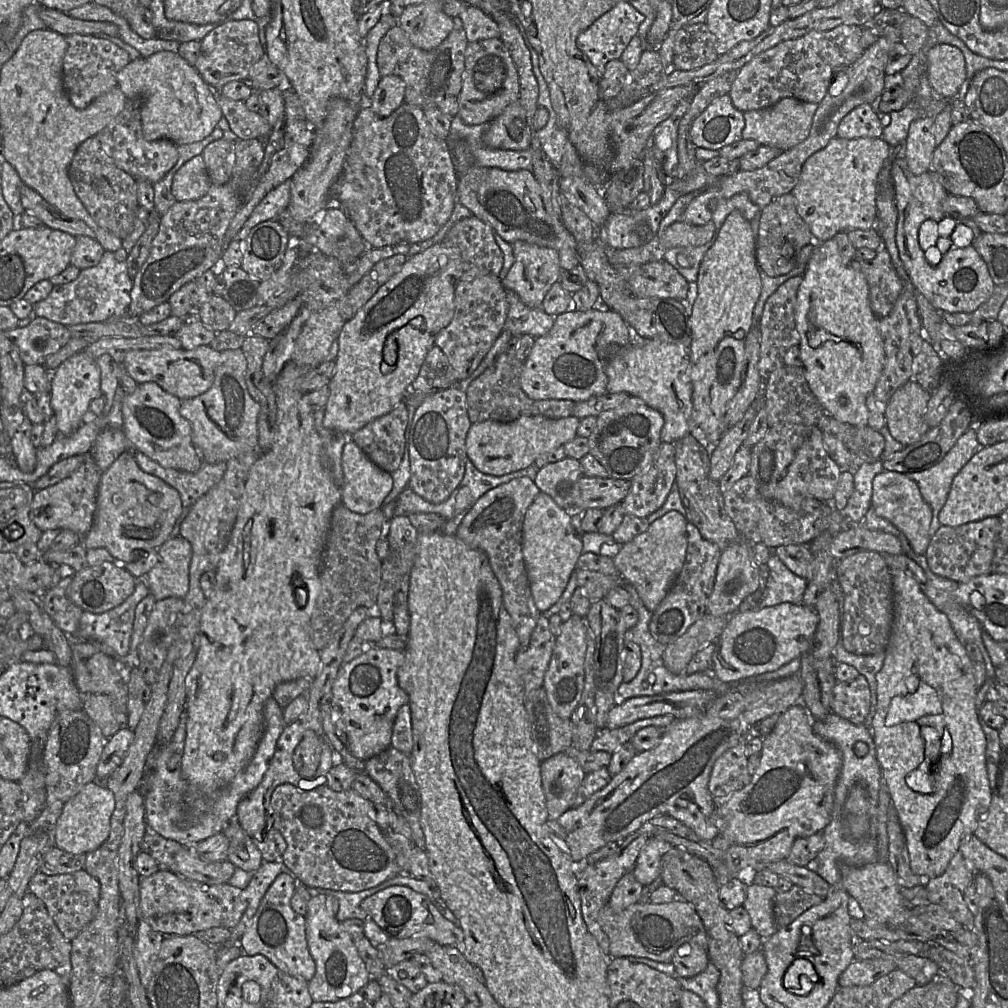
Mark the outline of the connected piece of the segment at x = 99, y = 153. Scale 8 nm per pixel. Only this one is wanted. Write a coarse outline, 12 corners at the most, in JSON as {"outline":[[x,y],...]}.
{"outline":[[96,136],[69,166],[77,197],[121,240],[139,209],[137,181]]}

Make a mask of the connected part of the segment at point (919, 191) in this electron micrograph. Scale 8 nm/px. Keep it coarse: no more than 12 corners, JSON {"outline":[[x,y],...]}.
{"outline":[[892,155],[896,245],[913,286],[939,312],[974,312],[995,284],[972,245],[926,260],[918,231],[949,193],[931,169]]}

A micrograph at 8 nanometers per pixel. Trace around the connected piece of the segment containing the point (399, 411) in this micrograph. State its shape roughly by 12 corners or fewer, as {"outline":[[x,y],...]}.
{"outline":[[404,401],[350,436],[392,473],[405,451]]}

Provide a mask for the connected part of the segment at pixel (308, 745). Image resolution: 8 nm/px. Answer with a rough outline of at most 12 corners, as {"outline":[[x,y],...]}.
{"outline":[[304,733],[293,753],[293,766],[303,779],[313,778],[323,740]]}

